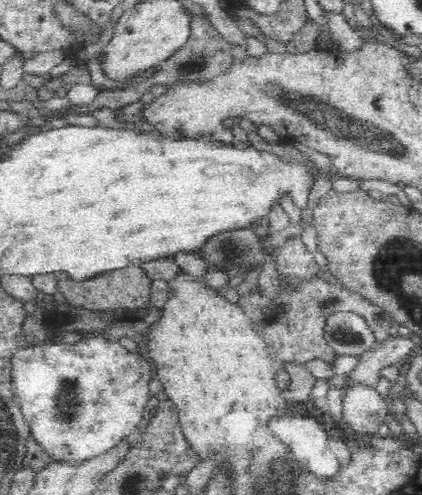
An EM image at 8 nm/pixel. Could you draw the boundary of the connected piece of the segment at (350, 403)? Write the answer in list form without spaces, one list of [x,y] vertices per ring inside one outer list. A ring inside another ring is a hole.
[[[354,382],[343,387],[342,399],[343,420],[351,434],[373,439],[388,422],[391,405],[375,387]]]

